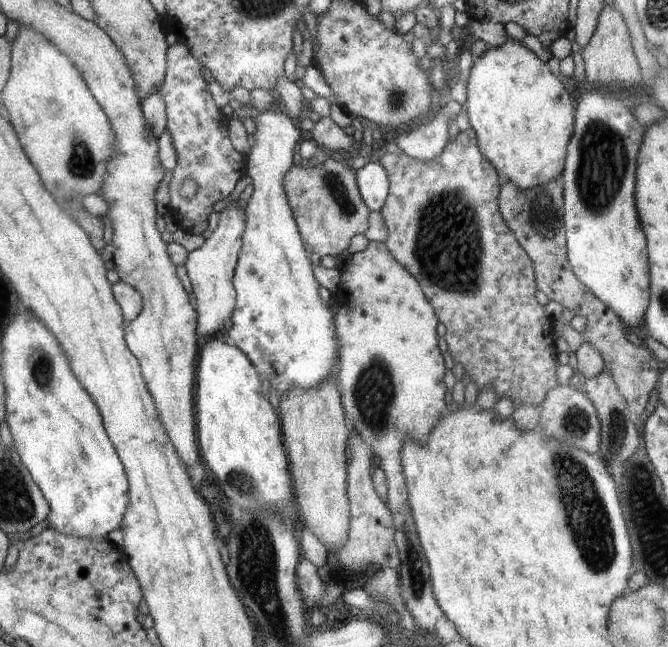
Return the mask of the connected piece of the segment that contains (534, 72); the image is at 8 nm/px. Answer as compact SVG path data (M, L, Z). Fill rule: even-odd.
M509 36L502 46L489 47L478 56L478 60L473 62L467 84L464 108L477 136L478 148L500 178L516 184L520 190L532 190L540 184L548 184L550 180L560 179L564 172L566 148L574 134L575 102L550 71L548 62L540 60L532 50Z

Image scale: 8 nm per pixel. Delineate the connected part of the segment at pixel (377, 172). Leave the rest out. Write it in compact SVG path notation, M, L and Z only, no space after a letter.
M376 161L366 163L355 172L357 187L370 211L379 211L386 202L389 193L389 182L386 171Z

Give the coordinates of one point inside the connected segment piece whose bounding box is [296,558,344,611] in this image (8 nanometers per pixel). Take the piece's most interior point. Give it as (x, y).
(314, 592)

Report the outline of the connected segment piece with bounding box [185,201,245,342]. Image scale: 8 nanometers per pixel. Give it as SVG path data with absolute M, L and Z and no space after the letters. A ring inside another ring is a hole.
M238 201L230 202L230 206L220 212L218 228L212 231L210 238L206 239L201 248L188 254L185 267L192 284L192 292L196 296L196 334L200 337L200 342L206 337L214 338L234 312L236 296L232 279L242 246L244 216L245 210L240 208Z

